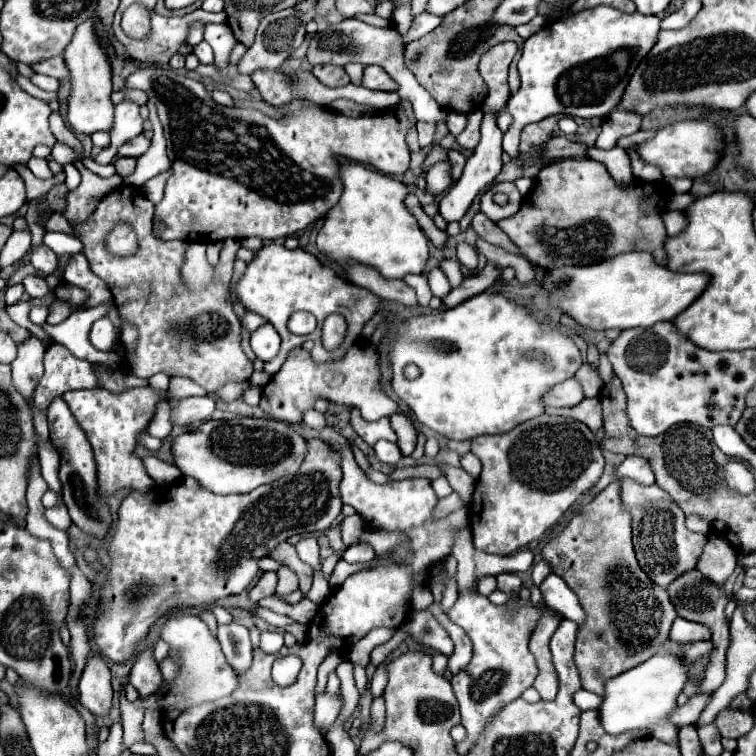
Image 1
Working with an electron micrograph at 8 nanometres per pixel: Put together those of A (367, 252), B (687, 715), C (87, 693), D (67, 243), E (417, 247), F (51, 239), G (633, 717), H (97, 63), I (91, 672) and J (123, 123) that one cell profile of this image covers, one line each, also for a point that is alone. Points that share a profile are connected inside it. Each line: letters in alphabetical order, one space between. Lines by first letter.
A E
B
C I
D F
G
H
J

